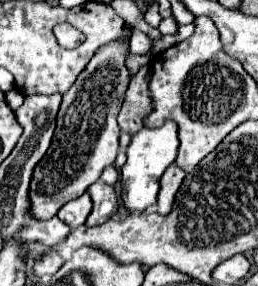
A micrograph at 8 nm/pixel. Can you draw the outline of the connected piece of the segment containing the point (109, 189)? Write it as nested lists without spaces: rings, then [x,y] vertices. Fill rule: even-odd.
[[[95,182],[87,190],[93,198],[93,210],[85,220],[85,226],[99,226],[109,220],[111,214],[117,212],[117,194],[113,186],[107,186],[105,182]]]

